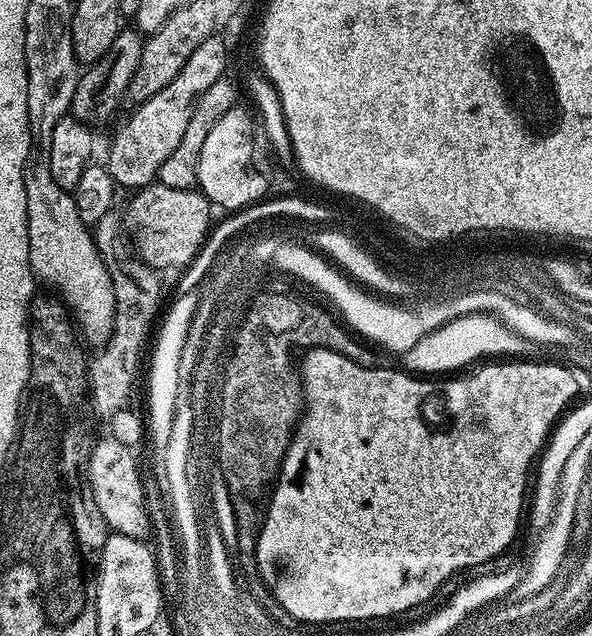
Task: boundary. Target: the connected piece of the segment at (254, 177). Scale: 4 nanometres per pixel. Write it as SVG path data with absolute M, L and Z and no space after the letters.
M238 105L227 109L211 133L207 133L207 141L203 144L203 150L199 153L199 165L197 166L197 187L202 195L209 200L214 208L226 207L229 213L236 213L258 201L266 198L265 190L269 183L257 171L249 168L249 162L253 159L253 121L254 116L249 116Z

